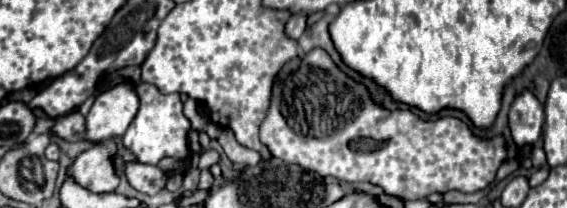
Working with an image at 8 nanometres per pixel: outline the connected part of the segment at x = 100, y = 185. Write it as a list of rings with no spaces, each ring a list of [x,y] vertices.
[[[113,140],[97,142],[89,150],[81,152],[71,166],[71,174],[77,184],[91,192],[113,192],[119,186],[119,176],[113,166],[117,144]]]

